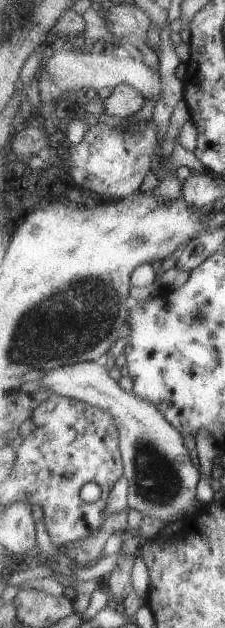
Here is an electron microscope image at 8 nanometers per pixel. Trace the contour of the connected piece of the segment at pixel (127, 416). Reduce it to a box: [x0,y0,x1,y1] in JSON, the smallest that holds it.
[30,361,204,522]

